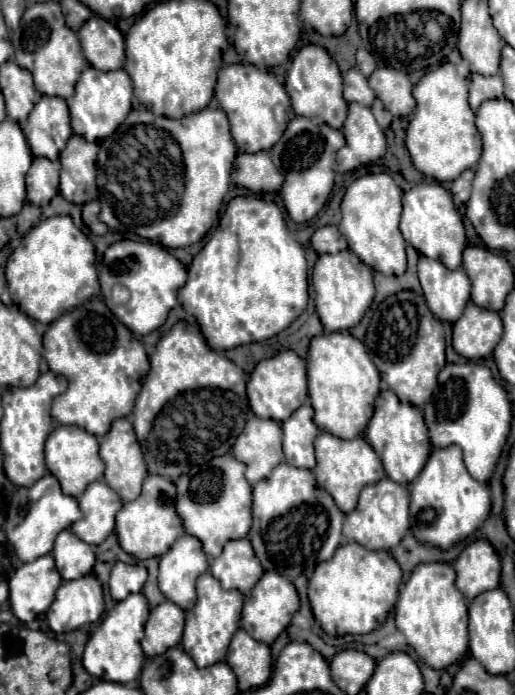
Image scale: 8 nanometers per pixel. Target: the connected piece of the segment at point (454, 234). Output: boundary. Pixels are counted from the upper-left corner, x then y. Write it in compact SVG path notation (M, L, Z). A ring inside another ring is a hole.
M418 183L408 189L402 197L402 217L400 231L404 239L422 255L438 259L448 269L458 269L462 265L462 251L466 247L466 231L460 213L452 203L452 195L438 183Z

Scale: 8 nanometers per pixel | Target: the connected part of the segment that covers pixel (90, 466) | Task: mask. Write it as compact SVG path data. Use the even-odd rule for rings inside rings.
M56 427L44 445L44 453L46 453L46 467L50 469L50 473L54 473L64 489L64 493L72 495L72 497L80 497L84 493L84 489L92 483L102 479L104 475L104 463L100 461L98 455L98 441L96 437L92 437L88 431L80 429L80 427Z

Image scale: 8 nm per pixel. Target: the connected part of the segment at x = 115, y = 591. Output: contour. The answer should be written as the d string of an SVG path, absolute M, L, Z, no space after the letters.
M116 563L110 575L110 595L114 601L122 601L132 593L140 593L146 583L146 569L142 565Z

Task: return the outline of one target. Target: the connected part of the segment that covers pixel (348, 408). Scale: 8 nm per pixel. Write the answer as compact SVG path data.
M348 331L324 333L314 337L306 359L308 395L314 408L316 425L336 437L358 437L370 417L372 405L380 393L380 373L368 357L364 343L354 339Z

